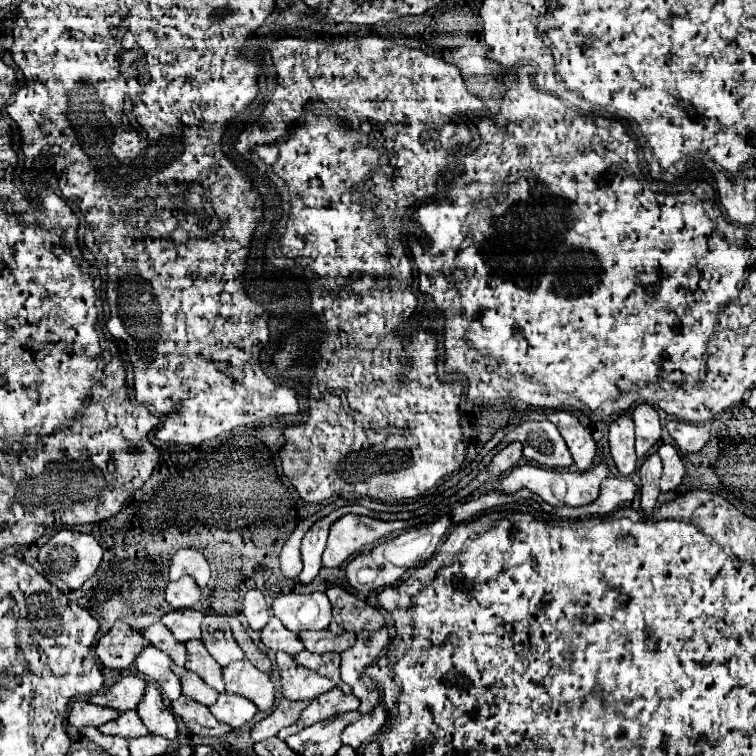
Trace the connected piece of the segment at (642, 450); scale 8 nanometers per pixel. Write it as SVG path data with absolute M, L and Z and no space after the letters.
M639 404L631 416L635 422L635 434L637 434L637 442L635 442L637 456L645 458L661 438L661 418L657 410L649 404Z

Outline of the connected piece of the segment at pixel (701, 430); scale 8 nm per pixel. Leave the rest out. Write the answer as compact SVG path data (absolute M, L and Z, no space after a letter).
M673 420L673 422L667 422L667 430L671 438L675 440L675 444L683 452L689 452L689 454L701 450L709 442L709 430L705 426L695 426L695 424Z

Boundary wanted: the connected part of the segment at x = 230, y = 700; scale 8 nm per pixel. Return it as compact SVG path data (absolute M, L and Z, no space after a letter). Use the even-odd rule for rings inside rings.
M225 692L219 694L219 700L213 706L209 706L209 710L219 722L231 726L233 730L251 722L257 714L257 706L251 700L245 700L241 696L229 696Z

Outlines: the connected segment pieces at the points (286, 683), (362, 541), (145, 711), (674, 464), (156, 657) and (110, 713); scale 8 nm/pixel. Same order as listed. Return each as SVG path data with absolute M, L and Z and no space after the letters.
M277 652L275 662L279 668L281 692L287 700L313 700L335 686L331 680L293 664L293 656L285 656L285 652Z
M345 514L335 524L331 524L323 566L341 566L355 552L375 544L385 532L389 532L389 522L369 516Z
M147 684L145 694L137 704L137 712L151 734L159 734L169 740L177 736L177 720L173 712L163 704L161 692L155 684Z
M661 444L657 448L657 452L659 452L659 456L663 460L663 466L665 466L663 476L661 476L661 490L663 492L673 492L685 476L685 466L683 466L677 450L671 444Z
M153 646L143 648L135 658L135 670L143 676L153 678L163 688L163 694L169 700L177 700L177 696L181 696L181 684L179 684L179 678L171 672L169 668L171 664L173 662L169 660L169 656L161 654Z
M77 700L71 710L69 710L69 724L75 728L83 728L83 726L95 726L99 728L101 724L115 720L119 716L117 710L113 708L105 708L105 706L97 706L97 704L89 704L85 700Z

